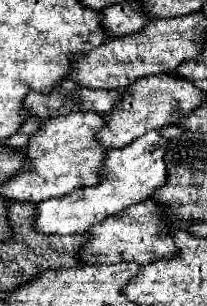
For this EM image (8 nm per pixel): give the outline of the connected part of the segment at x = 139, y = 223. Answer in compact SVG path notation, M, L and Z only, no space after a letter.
M142 201L136 205L130 205L128 209L106 217L104 221L92 225L88 229L88 241L80 247L80 253L76 255L84 265L114 265L120 261L136 261L138 265L148 265L156 259L172 257L176 253L176 247L172 245L172 237L166 235L170 229L170 221L162 217L162 209L154 201Z

